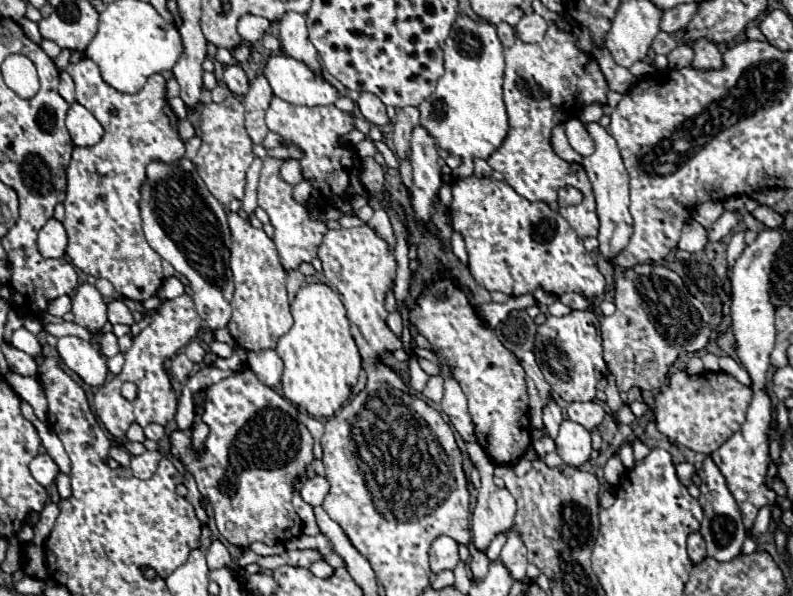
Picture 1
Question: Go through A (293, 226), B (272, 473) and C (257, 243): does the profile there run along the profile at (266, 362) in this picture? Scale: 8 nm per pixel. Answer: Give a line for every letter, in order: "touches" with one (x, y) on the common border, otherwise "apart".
A: apart
B: touches (258, 378)
C: touches (261, 349)

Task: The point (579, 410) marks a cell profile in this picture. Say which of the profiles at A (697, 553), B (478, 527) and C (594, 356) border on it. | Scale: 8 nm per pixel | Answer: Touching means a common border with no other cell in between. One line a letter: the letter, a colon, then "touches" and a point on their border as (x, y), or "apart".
A: apart
B: apart
C: touches (581, 401)

